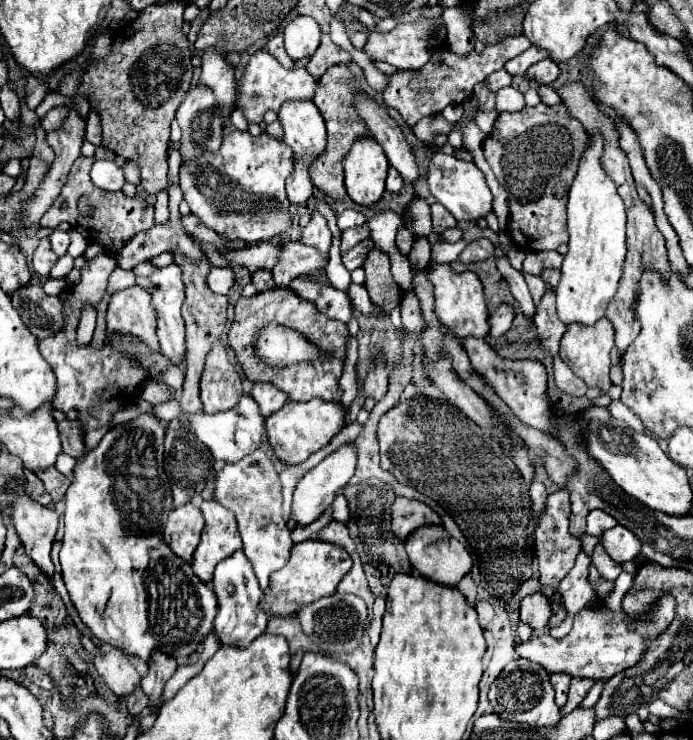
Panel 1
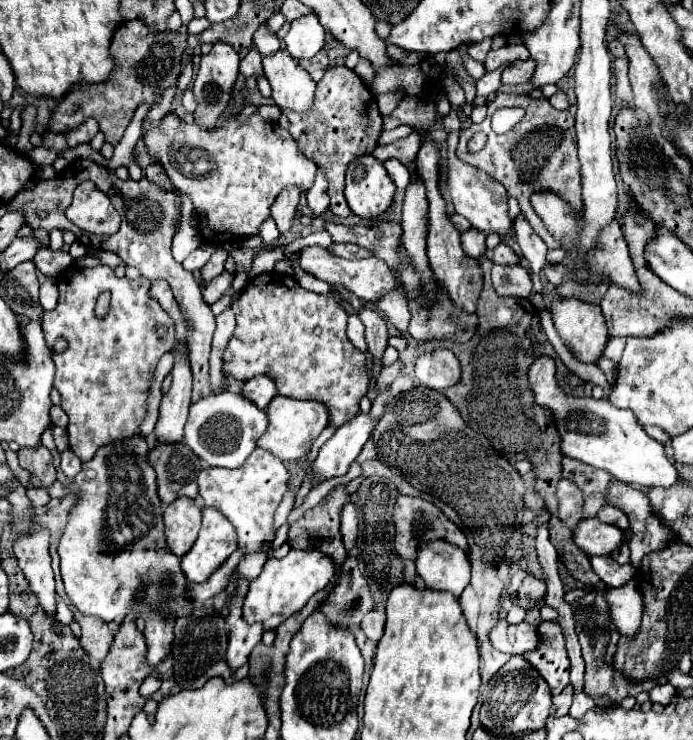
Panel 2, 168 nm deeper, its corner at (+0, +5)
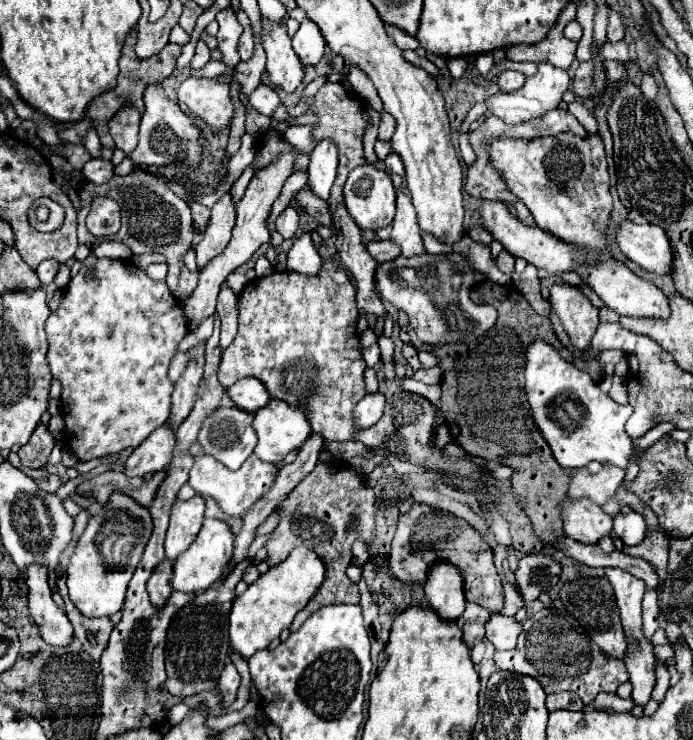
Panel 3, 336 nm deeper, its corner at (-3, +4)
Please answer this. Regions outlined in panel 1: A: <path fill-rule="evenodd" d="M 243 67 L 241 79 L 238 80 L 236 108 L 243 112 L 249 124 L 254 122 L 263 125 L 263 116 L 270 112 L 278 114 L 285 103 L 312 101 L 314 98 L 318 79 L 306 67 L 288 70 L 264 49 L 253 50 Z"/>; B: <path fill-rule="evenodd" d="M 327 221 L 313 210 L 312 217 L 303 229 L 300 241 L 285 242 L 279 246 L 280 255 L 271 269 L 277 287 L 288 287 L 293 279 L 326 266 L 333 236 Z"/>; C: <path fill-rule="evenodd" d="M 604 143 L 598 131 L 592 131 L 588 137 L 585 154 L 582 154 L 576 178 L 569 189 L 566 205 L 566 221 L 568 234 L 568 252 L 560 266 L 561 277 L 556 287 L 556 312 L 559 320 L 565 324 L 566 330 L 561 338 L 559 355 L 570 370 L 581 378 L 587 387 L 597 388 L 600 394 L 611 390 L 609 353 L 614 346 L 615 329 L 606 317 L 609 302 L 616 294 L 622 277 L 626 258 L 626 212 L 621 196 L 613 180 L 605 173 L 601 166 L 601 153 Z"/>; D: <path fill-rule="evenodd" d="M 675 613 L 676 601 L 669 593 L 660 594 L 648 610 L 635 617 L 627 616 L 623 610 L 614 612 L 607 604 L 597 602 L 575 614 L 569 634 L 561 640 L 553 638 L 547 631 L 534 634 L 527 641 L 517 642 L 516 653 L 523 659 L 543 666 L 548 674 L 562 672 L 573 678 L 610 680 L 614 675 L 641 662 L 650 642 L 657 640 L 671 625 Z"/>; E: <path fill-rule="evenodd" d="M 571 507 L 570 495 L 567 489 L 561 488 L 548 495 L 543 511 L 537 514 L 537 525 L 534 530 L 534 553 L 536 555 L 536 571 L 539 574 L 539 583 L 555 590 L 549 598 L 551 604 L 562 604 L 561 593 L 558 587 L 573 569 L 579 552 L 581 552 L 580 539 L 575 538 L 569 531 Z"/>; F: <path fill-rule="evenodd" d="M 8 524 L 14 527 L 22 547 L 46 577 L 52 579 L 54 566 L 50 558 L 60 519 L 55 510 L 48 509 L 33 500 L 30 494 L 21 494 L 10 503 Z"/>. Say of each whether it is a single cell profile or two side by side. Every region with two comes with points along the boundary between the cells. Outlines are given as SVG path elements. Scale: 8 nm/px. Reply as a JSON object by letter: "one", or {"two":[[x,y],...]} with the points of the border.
{"A":"one","B":{"two":[[300,240],[303,244],[311,245],[325,254]]},"C":{"two":[[605,317],[591,325],[570,323],[565,326]]},"D":"one","E":"one","F":"one"}

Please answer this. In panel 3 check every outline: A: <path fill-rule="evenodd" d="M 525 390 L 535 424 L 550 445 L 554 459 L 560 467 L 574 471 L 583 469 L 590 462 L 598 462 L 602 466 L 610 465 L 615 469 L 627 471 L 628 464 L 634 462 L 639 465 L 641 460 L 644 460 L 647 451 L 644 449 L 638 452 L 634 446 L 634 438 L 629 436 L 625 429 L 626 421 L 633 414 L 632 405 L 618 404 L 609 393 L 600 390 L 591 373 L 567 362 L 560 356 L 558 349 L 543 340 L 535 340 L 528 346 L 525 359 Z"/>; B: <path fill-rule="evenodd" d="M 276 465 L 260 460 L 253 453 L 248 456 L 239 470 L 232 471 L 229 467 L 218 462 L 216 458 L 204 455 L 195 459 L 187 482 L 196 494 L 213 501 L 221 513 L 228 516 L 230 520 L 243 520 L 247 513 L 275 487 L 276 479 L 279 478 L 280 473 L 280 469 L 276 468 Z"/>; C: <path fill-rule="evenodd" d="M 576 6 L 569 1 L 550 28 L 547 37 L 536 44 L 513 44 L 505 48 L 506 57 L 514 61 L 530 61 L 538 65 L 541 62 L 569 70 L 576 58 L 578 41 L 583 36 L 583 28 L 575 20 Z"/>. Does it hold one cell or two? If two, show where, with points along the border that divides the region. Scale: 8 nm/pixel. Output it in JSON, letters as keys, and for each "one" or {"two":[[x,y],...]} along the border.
{"A":"one","B":"one","C":{"two":[[574,19],[563,28],[562,33],[576,43]]}}

